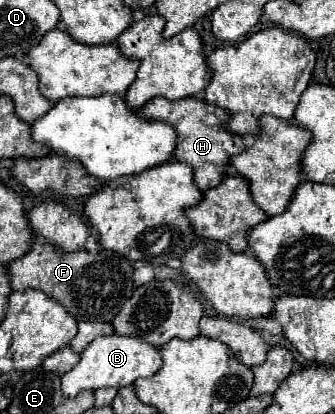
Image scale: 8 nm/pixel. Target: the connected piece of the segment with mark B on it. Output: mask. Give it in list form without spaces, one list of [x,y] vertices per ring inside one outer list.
[[[100,336],[96,338],[82,354],[78,366],[74,366],[68,374],[62,376],[62,392],[66,398],[74,398],[82,390],[98,390],[106,386],[122,388],[138,378],[154,376],[162,366],[160,350],[136,336]]]

